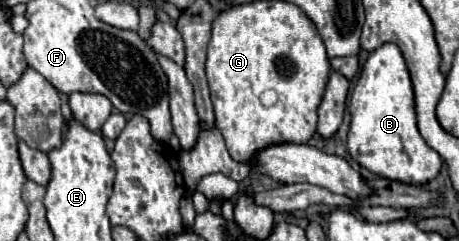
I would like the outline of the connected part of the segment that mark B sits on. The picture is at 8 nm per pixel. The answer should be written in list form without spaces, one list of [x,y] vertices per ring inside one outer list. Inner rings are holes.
[[[383,45],[369,53],[359,81],[350,94],[349,155],[367,171],[409,185],[425,185],[441,171],[441,157],[417,131],[413,85],[397,45]]]

